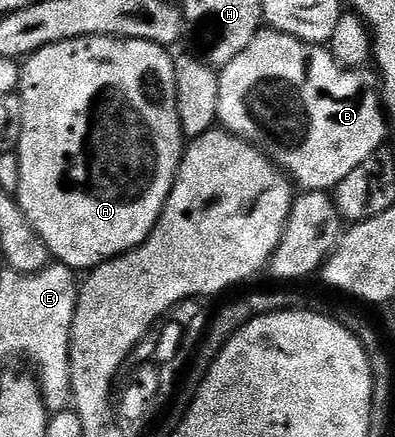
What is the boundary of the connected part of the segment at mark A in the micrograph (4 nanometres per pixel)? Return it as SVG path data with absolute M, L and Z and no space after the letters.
M82 36L79 40L50 44L26 57L21 68L18 91L18 95L23 97L23 125L17 149L20 162L17 203L27 221L31 223L31 229L45 242L48 253L58 263L76 270L94 270L100 264L106 264L107 261L138 248L150 236L159 215L163 213L185 151L185 137L177 114L175 60L167 52L170 51L164 45L148 40L121 40L117 36Z

